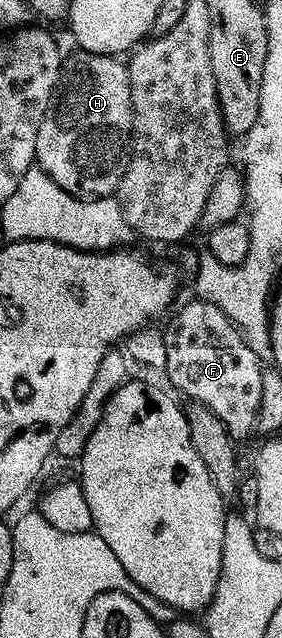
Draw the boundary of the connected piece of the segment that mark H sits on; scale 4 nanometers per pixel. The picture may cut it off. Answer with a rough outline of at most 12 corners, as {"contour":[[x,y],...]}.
{"contour":[[77,53],[36,162],[75,198],[110,198],[132,162],[119,57]]}

